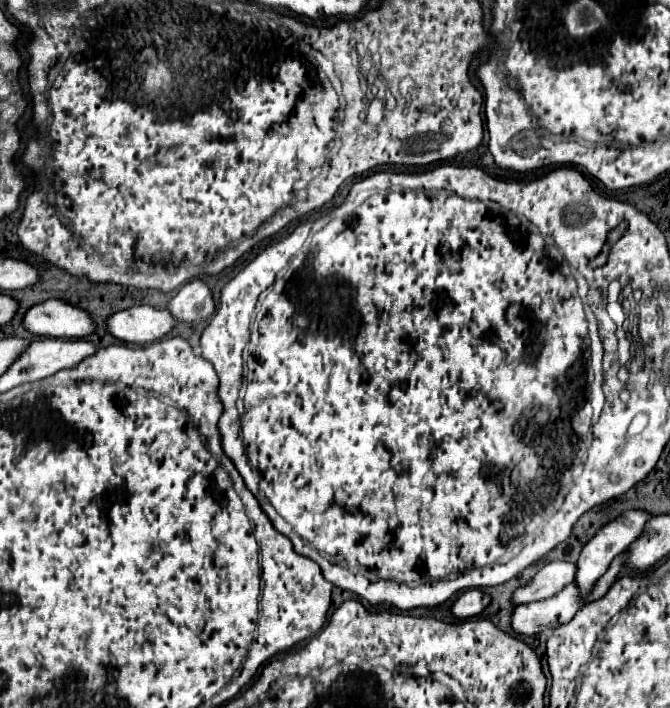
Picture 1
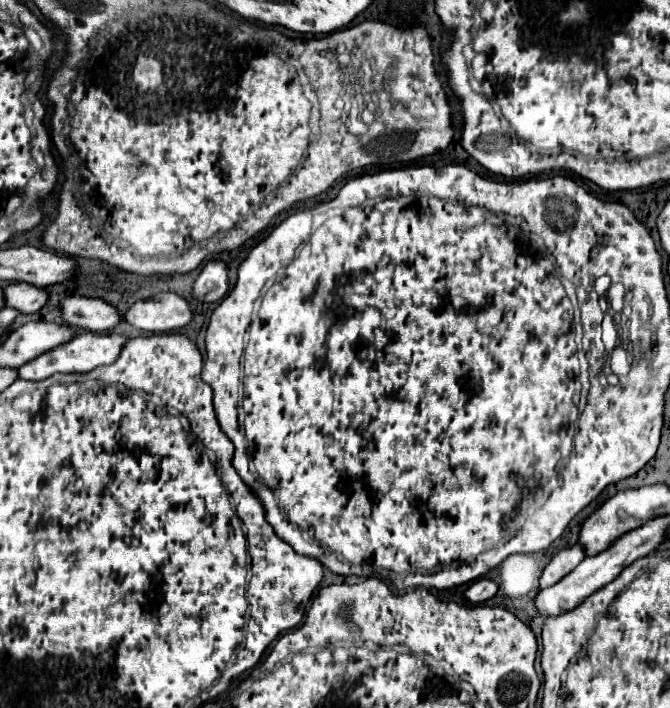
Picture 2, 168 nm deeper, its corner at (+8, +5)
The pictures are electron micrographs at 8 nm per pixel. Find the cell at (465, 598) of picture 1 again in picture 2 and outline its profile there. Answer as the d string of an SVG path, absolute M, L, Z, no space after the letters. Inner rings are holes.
M484 577L484 579L478 579L476 583L470 585L470 589L466 591L466 599L470 603L478 605L478 603L484 603L484 601L492 599L496 595L496 591L498 591L498 583Z

